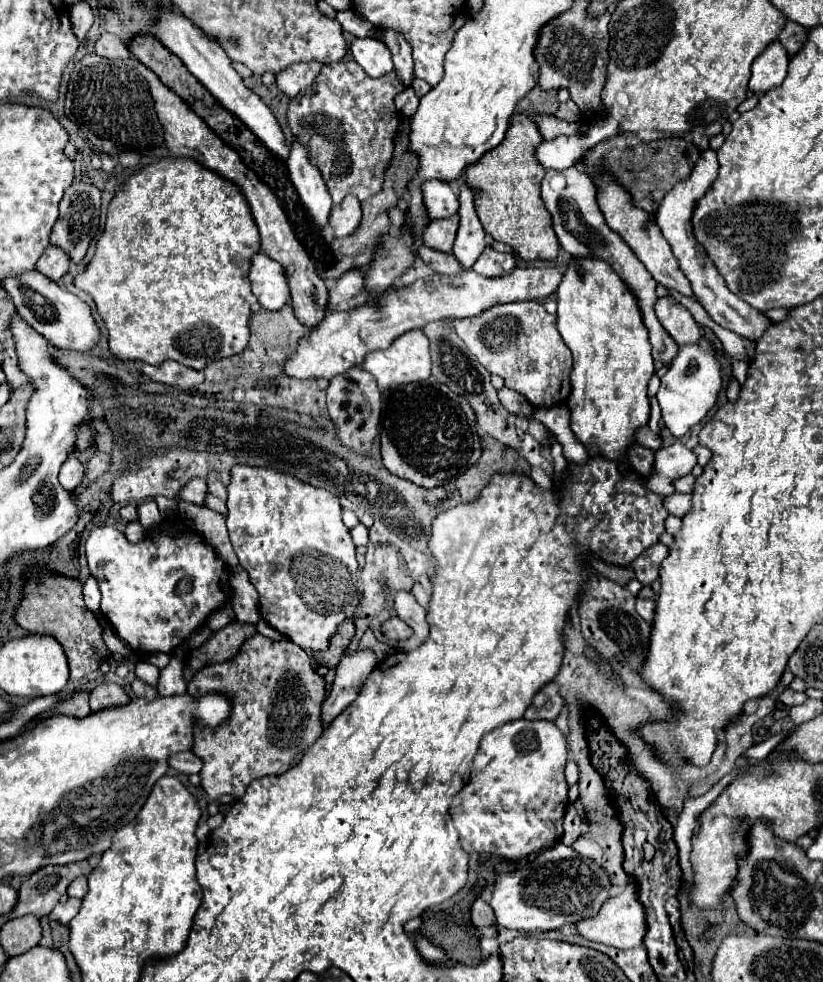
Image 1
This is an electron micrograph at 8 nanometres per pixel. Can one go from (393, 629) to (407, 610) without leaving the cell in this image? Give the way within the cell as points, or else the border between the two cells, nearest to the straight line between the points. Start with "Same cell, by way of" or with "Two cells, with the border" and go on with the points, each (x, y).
Two cells, with the border (396, 616), (400, 620), (405, 621), (413, 630), (413, 635), (409, 639), (397, 642)

